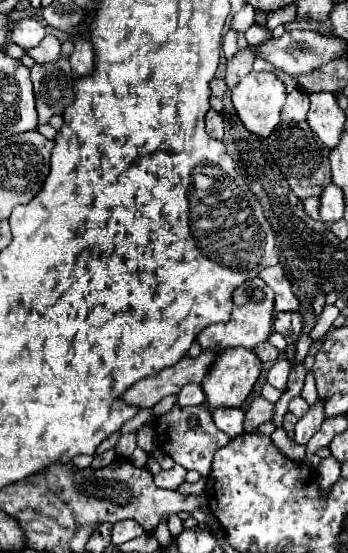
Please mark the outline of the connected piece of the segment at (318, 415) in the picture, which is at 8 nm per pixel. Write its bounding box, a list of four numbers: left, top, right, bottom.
[294,400,324,444]

